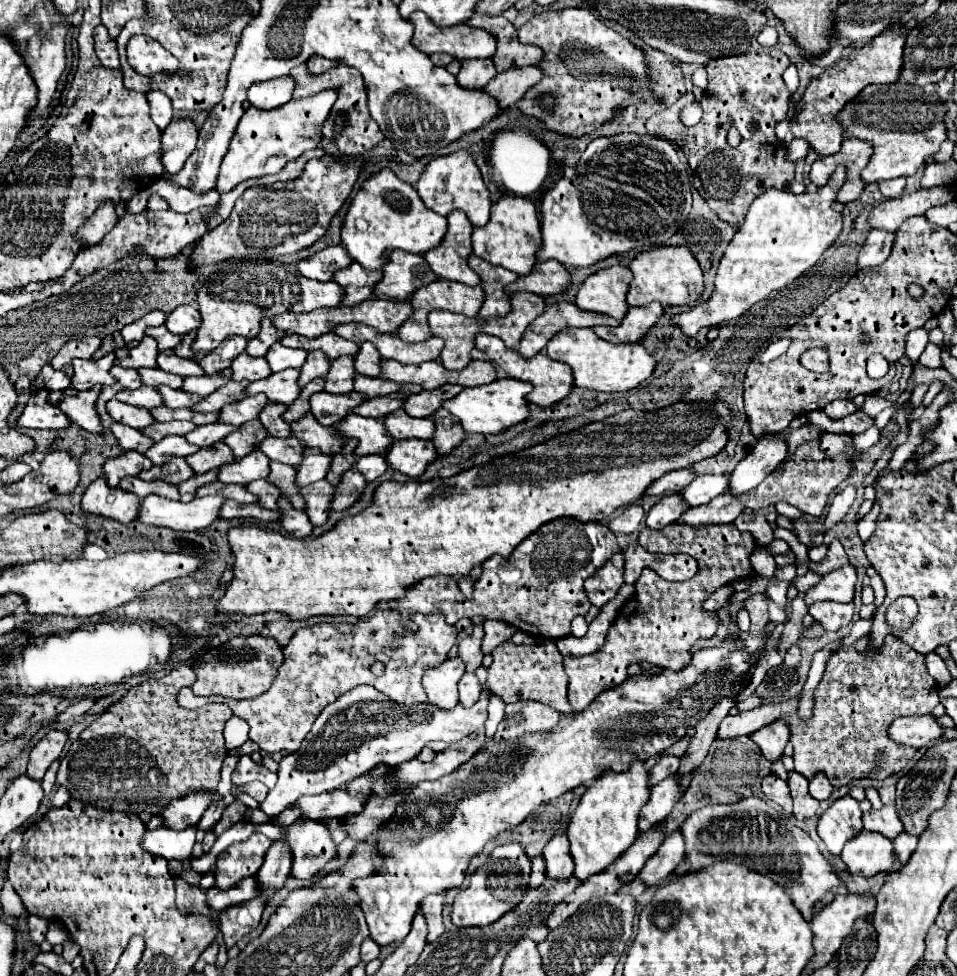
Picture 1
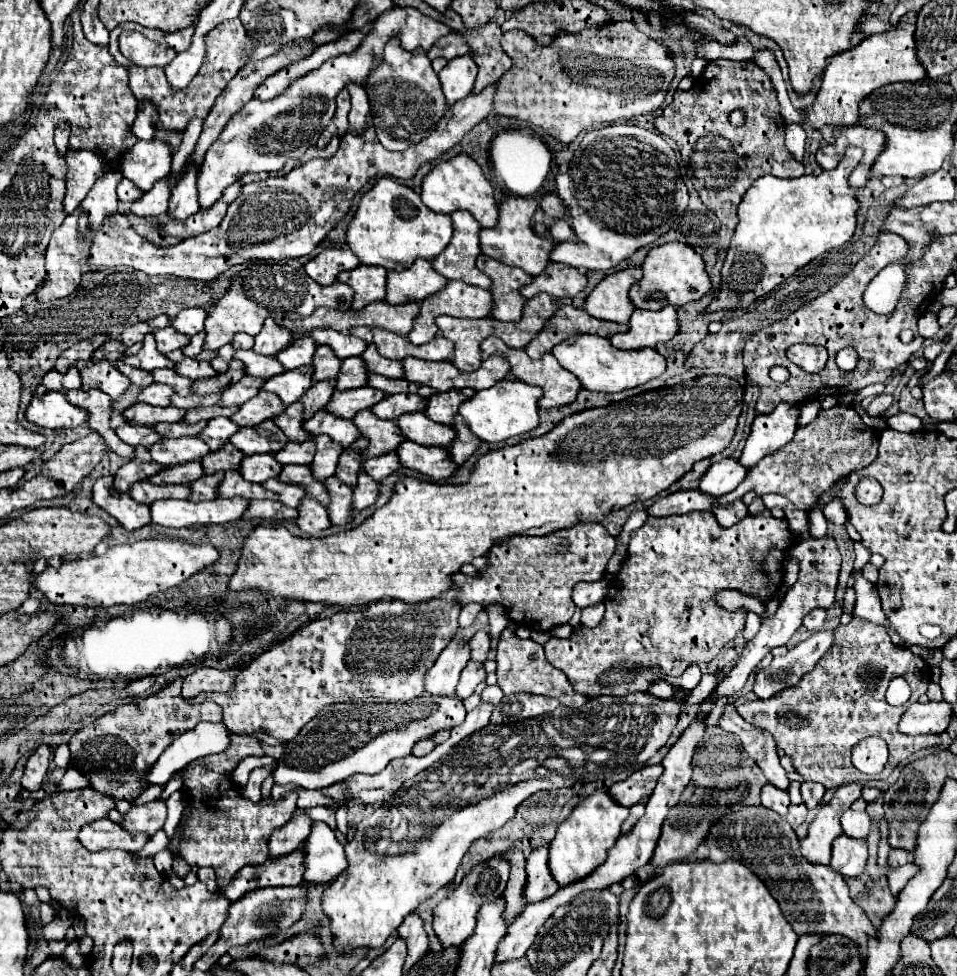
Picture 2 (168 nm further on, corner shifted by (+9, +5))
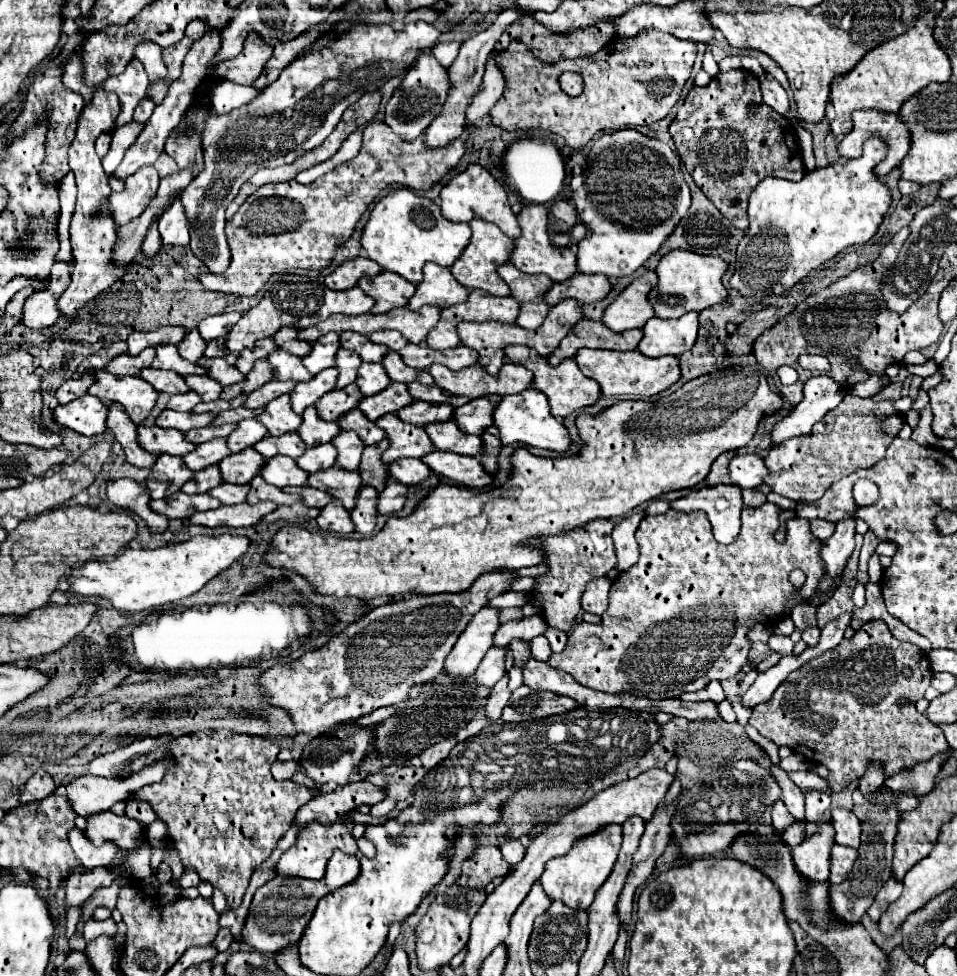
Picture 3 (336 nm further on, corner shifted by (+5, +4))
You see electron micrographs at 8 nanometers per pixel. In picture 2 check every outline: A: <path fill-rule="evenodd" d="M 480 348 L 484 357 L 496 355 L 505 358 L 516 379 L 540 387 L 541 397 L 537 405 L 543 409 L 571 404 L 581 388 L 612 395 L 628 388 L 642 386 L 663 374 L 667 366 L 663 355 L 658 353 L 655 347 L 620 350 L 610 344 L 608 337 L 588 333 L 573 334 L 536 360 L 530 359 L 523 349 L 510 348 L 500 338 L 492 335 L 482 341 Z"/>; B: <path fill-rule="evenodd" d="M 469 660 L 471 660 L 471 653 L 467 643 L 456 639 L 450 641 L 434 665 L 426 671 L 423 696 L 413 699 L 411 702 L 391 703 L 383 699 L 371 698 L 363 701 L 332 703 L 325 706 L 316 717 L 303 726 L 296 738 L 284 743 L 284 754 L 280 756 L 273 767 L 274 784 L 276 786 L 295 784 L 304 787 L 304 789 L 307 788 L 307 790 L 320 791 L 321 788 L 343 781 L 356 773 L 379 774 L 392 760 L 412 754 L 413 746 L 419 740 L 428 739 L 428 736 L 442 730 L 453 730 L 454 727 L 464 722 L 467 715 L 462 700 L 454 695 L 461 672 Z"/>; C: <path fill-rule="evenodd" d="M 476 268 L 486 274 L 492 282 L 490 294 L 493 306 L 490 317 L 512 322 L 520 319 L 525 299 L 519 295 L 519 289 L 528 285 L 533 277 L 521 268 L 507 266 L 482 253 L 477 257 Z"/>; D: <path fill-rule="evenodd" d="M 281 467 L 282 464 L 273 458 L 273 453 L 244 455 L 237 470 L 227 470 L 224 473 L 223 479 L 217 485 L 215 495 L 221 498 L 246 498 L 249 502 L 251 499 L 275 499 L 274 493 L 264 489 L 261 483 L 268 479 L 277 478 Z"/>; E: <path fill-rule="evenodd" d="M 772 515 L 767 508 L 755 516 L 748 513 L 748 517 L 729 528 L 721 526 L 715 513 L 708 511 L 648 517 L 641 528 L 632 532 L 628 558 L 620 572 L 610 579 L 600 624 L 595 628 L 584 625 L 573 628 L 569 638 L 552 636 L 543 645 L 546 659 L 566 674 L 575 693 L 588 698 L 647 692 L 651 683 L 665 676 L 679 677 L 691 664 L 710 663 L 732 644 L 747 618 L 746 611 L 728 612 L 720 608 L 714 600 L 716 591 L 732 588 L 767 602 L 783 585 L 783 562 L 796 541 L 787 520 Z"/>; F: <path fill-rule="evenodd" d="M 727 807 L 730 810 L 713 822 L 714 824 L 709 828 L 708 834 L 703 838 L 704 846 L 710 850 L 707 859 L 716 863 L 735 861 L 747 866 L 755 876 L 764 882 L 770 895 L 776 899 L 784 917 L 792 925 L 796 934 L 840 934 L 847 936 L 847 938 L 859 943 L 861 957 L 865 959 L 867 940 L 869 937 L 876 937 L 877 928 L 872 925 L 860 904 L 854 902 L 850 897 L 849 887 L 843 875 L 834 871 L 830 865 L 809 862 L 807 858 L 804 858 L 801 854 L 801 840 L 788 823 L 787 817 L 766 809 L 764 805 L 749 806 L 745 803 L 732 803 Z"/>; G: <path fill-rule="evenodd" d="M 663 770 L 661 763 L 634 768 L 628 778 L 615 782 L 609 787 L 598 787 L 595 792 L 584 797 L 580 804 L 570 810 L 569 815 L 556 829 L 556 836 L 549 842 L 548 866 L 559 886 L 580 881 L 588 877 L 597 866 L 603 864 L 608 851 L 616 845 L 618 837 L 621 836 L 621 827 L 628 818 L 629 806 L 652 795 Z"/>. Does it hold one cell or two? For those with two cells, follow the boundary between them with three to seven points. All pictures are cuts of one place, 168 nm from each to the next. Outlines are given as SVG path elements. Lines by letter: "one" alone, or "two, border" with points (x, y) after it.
A: two, border (551, 352), (555, 359), (576, 378), (581, 387)
B: two, border (425, 693), (439, 694), (453, 696)
C: one
D: two, border (237, 470), (245, 480), (260, 483)
E: one
F: one
G: two, border (609, 787), (609, 793), (619, 803), (628, 807)

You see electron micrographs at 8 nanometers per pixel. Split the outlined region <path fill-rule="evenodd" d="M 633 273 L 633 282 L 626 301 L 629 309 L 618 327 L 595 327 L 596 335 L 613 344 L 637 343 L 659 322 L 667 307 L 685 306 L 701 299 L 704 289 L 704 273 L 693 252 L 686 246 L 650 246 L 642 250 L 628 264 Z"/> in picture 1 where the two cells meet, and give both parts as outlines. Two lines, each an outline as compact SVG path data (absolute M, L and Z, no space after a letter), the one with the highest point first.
M650 246L642 250L628 264L633 282L626 301L631 307L643 307L657 302L665 306L685 306L701 299L704 289L704 273L693 252L686 246Z
M653 302L643 307L629 307L625 318L621 320L618 327L595 327L596 335L601 339L613 344L637 343L647 336L647 332L659 322L665 313L665 306Z

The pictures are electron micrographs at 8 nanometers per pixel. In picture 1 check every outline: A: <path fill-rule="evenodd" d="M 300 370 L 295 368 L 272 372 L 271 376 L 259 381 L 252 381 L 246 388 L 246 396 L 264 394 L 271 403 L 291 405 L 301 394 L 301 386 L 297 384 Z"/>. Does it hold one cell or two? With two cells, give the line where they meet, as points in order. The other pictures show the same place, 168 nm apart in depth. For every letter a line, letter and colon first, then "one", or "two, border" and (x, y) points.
A: one

